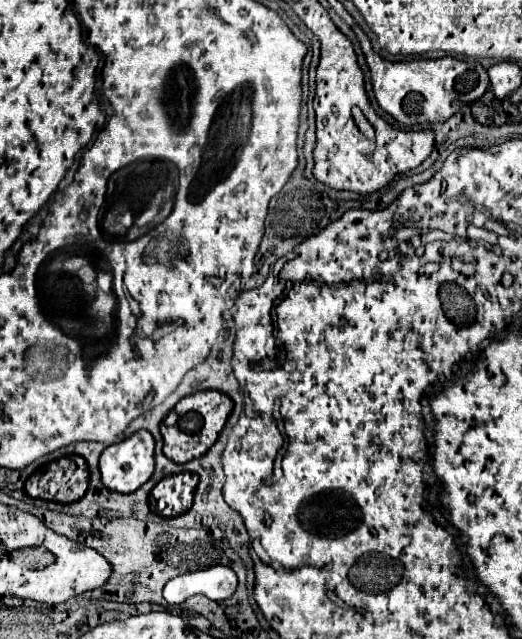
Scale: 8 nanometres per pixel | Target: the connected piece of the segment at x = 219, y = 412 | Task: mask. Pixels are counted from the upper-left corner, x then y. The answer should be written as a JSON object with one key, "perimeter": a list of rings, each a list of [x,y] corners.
{"perimeter":[[[202,390],[202,392],[182,398],[166,414],[166,418],[160,424],[166,458],[182,464],[182,462],[188,462],[188,460],[194,460],[194,458],[200,458],[202,454],[206,454],[210,450],[210,446],[216,442],[220,430],[224,428],[232,408],[234,408],[232,398],[220,390]]]}

